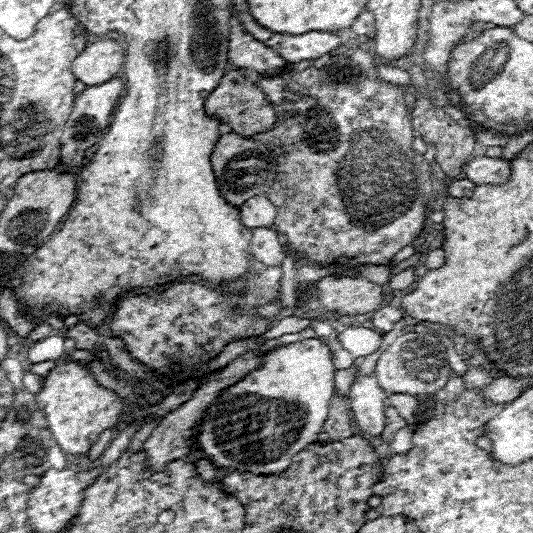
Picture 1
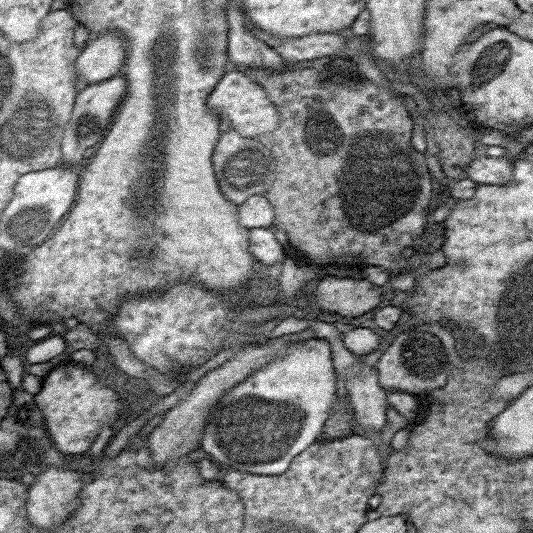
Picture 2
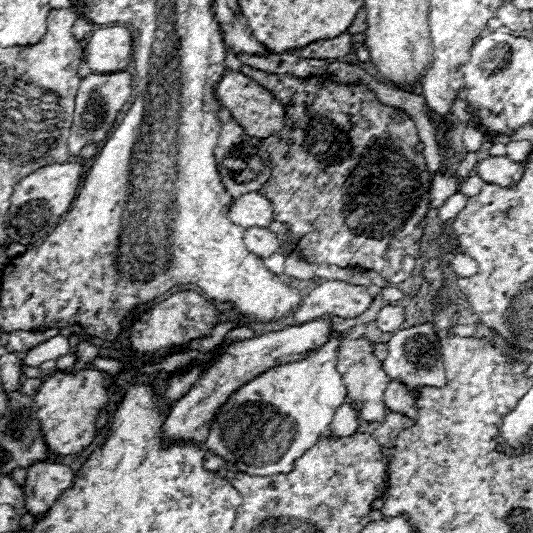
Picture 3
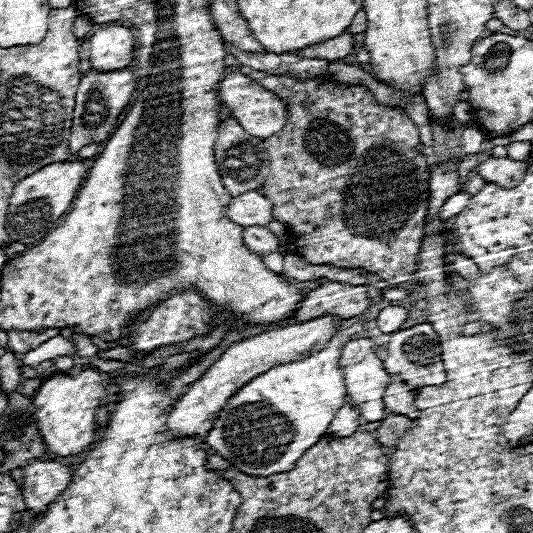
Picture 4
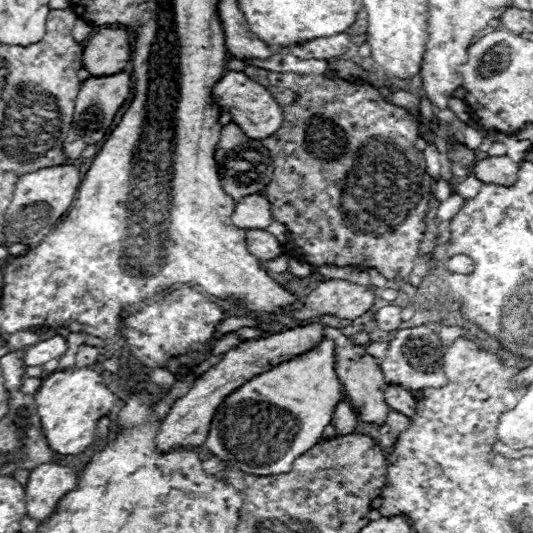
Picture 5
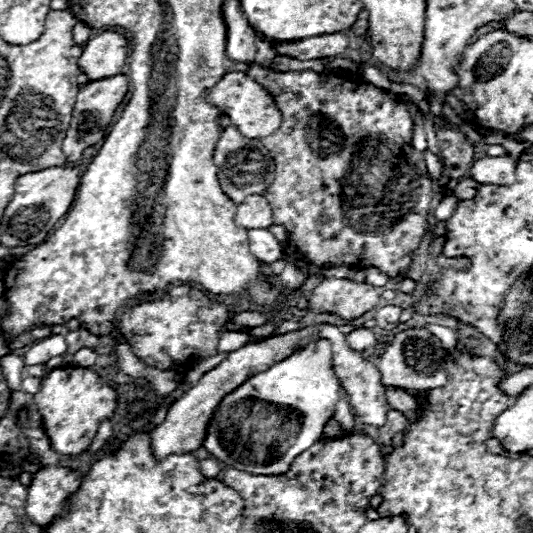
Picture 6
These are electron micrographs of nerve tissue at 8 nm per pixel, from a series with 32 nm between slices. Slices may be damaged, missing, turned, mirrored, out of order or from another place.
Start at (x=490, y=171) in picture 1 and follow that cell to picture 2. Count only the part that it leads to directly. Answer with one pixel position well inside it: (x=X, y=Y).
(x=483, y=171)

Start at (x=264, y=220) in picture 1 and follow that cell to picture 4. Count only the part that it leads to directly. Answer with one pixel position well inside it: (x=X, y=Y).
(x=251, y=209)

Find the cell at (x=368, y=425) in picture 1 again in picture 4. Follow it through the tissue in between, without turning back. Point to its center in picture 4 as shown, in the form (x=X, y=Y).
(x=366, y=380)

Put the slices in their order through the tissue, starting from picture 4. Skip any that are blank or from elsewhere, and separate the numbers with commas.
4, 3, 5, 6, 2, 1

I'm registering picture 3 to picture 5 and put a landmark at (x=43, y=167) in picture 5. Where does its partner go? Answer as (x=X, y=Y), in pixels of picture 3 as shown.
(x=43, y=167)

